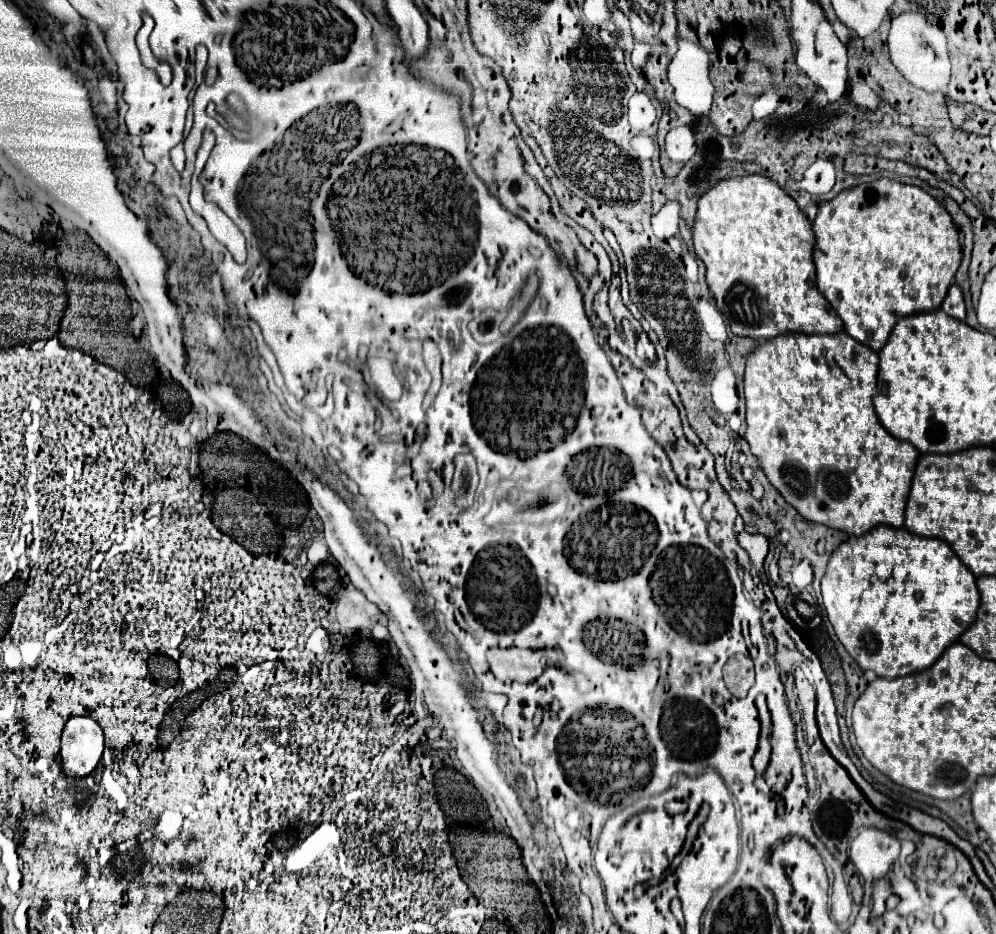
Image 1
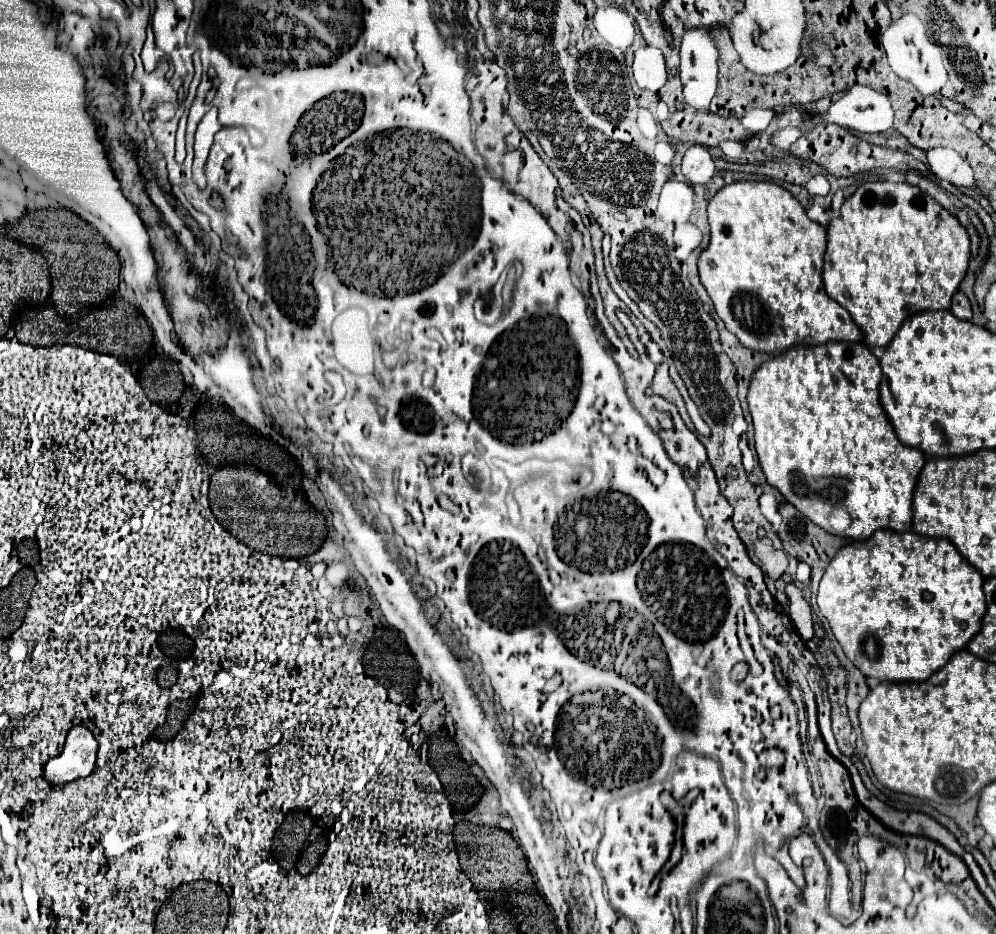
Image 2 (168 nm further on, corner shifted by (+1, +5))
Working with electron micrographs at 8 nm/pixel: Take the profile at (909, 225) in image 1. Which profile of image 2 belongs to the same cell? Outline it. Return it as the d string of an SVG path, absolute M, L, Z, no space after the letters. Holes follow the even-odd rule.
M871 182L859 186L855 194L845 198L837 218L827 226L827 250L823 258L823 284L827 294L849 310L855 324L861 328L869 348L887 346L901 322L925 310L945 310L951 306L951 296L957 292L969 262L967 230L937 204L919 186L895 182Z

